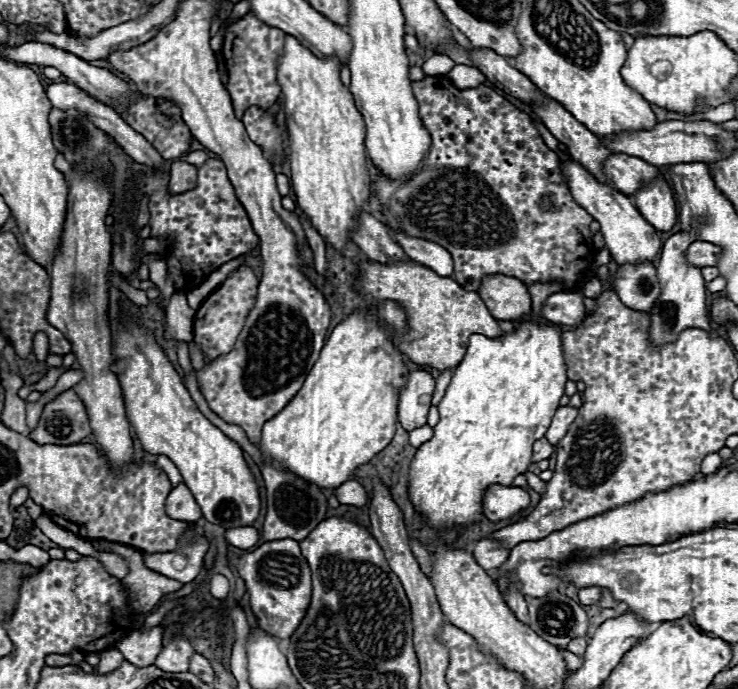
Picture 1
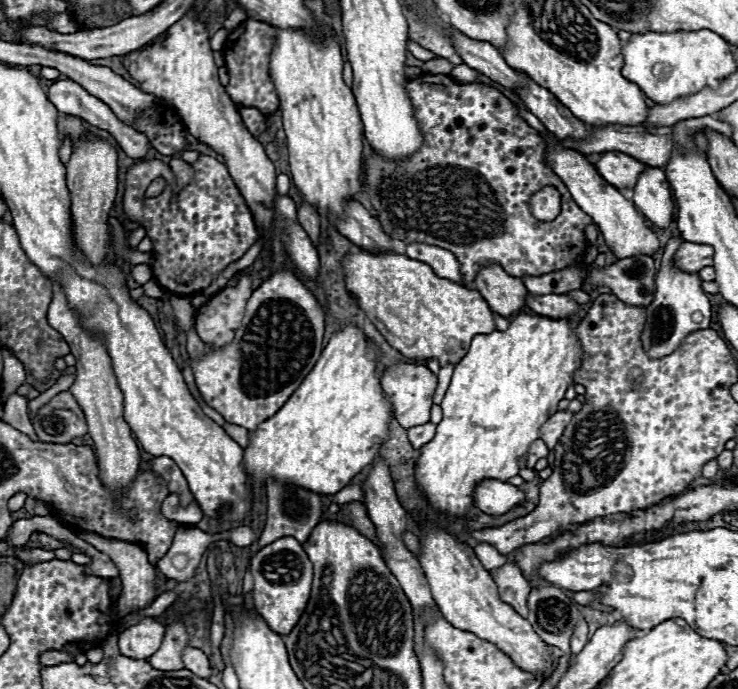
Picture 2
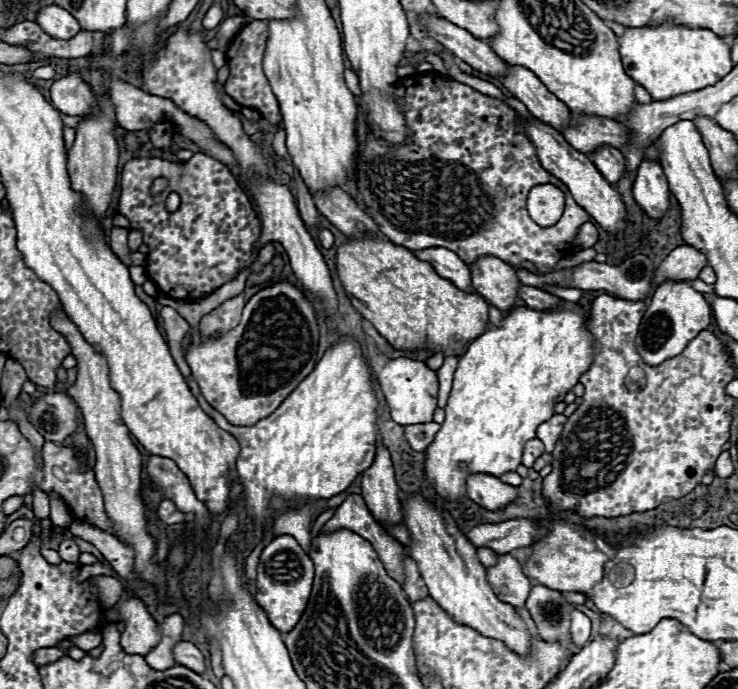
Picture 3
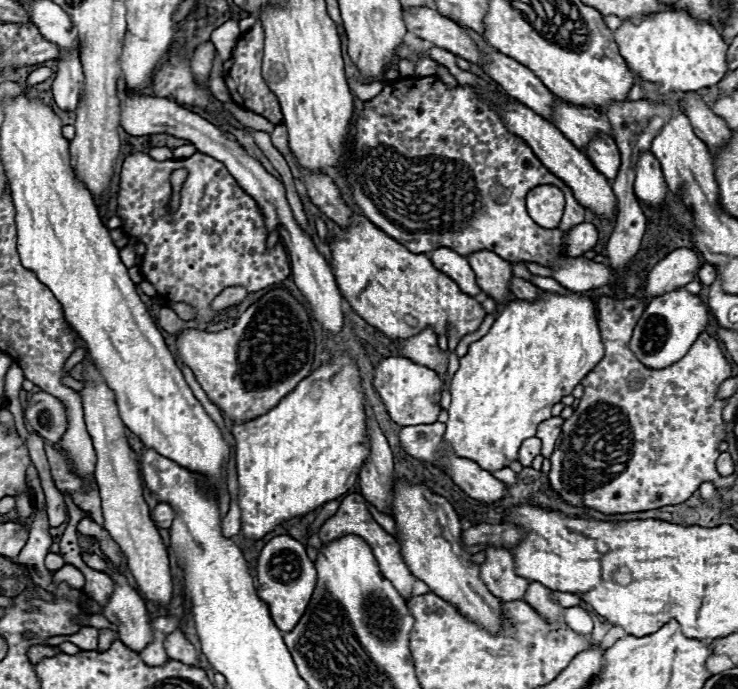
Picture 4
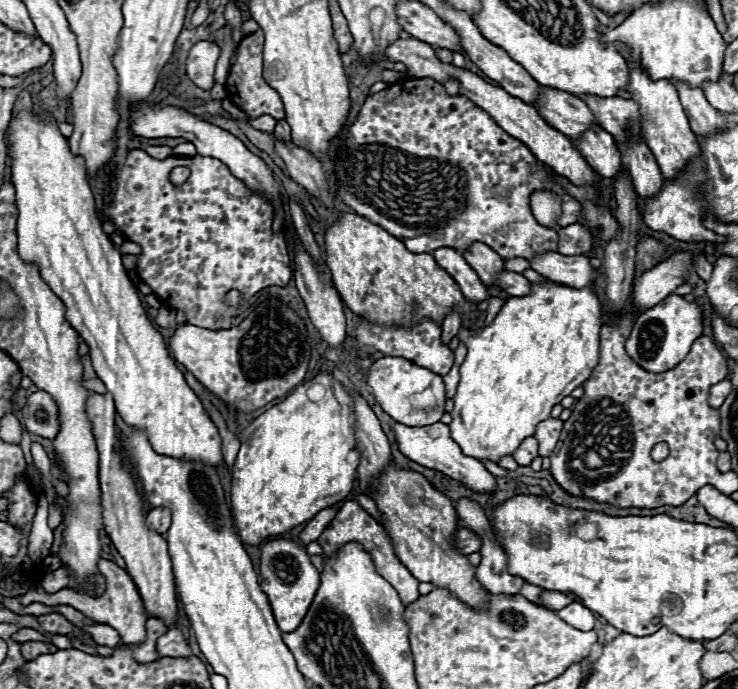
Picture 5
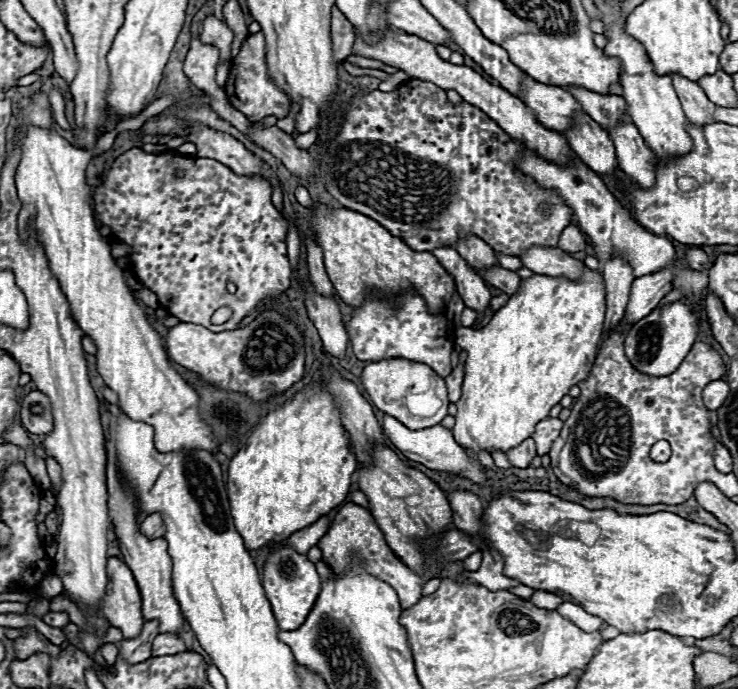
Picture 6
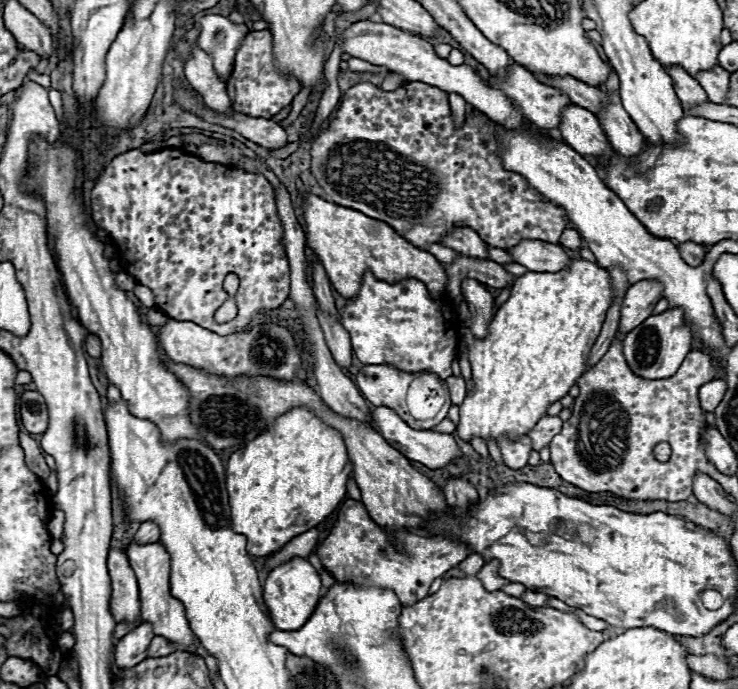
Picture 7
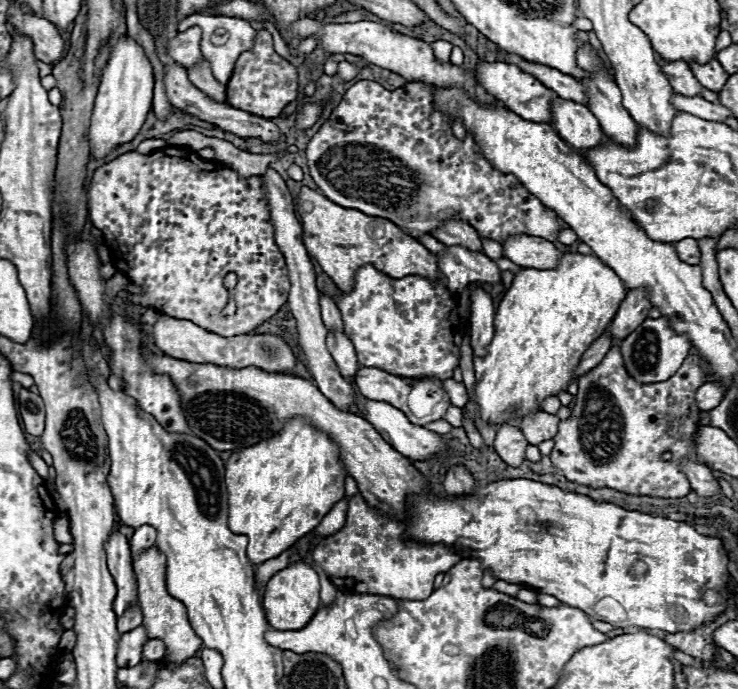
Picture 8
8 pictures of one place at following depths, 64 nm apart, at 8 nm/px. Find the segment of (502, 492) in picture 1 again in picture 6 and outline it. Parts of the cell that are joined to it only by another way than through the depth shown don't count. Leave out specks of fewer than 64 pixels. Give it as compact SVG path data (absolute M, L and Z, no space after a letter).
M384 416L382 426L384 426L384 434L390 438L390 442L392 442L406 458L410 458L410 460L414 460L414 462L420 462L420 464L424 464L424 466L430 468L430 470L454 472L454 474L458 474L458 476L464 476L464 478L472 480L472 482L478 484L478 486L486 484L486 474L484 474L482 466L480 466L476 460L472 460L460 444L456 444L456 440L452 438L452 432L450 432L448 428L436 424L436 426L422 428L422 430L410 430L410 428L406 428L402 422L398 422L398 420L392 418L392 416Z

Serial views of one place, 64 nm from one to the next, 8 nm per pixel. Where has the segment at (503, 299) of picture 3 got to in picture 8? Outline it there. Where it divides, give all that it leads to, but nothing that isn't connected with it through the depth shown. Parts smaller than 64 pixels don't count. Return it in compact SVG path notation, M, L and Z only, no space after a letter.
M448 220L444 226L440 226L434 232L434 238L446 246L462 244L464 248L470 248L472 252L482 252L482 240L478 232L462 220Z

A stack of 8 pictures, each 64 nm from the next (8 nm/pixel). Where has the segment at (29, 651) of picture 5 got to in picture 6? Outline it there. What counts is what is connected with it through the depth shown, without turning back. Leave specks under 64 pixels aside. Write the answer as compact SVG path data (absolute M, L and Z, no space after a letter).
M30 628L30 634L26 638L14 640L14 650L16 650L16 656L20 660L26 660L26 658L30 658L32 654L38 654L38 652L46 652L46 654L56 654L58 652L58 648L54 644L50 644L34 628Z

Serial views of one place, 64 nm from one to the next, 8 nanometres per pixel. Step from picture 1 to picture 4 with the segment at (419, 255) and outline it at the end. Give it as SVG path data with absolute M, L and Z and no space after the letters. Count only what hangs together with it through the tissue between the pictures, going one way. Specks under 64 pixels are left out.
M436 248L434 252L428 252L426 254L432 264L446 276L450 276L464 294L468 296L476 296L480 292L480 288L476 286L476 278L474 278L474 272L468 264L466 258L462 258L460 254L456 254L454 250L450 248Z

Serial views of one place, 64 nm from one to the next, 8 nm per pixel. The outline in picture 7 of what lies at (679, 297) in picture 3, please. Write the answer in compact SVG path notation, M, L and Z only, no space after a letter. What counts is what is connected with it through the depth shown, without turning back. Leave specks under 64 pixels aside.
M670 308L662 314L648 316L640 326L624 336L624 356L634 374L648 380L662 380L676 374L686 354L692 350L692 328L684 320L682 308Z

